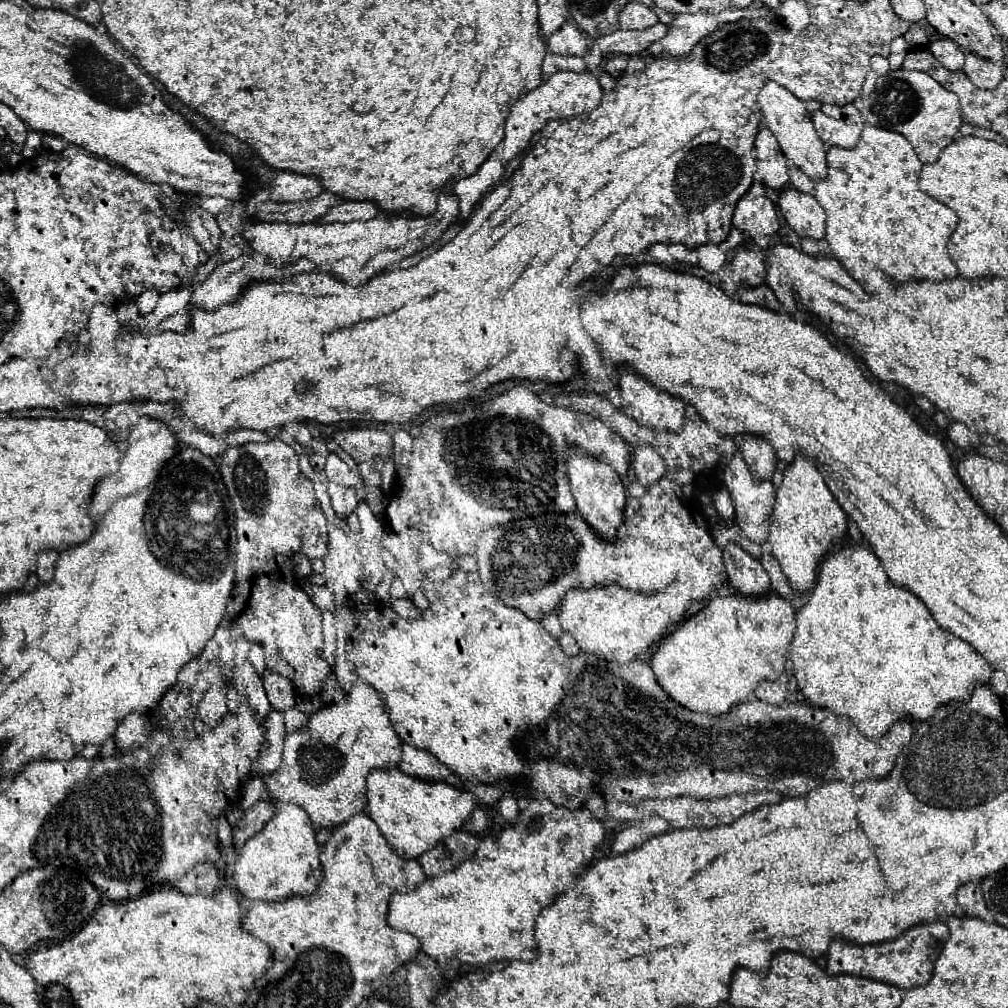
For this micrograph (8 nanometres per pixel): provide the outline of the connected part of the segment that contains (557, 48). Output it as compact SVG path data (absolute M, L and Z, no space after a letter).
M563 23L553 35L547 37L547 47L555 53L569 53L583 57L589 49L587 39L583 37L581 29L573 23Z

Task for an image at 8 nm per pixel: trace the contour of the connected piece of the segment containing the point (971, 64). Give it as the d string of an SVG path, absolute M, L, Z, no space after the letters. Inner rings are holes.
M967 55L963 73L971 79L975 87L995 89L1003 79L1003 65L989 59L981 59L977 55Z

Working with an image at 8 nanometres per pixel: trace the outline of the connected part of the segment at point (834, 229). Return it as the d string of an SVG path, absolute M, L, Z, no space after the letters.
M865 125L861 141L853 149L839 149L839 147L829 149L829 177L817 183L815 199L827 213L827 243L835 259L867 291L875 291L869 285L865 285L865 275L871 269L879 269L899 283L911 279L945 281L945 279L955 279L959 275L949 255L949 241L953 231L957 229L959 217L945 203L919 191L917 183L921 171L923 171L923 163L919 161L907 137L881 127Z

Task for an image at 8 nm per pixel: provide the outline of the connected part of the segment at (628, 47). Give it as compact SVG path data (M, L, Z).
M655 23L653 27L647 27L645 31L625 31L617 29L609 35L601 35L599 39L594 40L591 51L585 55L587 67L589 69L598 68L608 54L638 55L644 52L651 43L661 41L667 31L667 25Z

